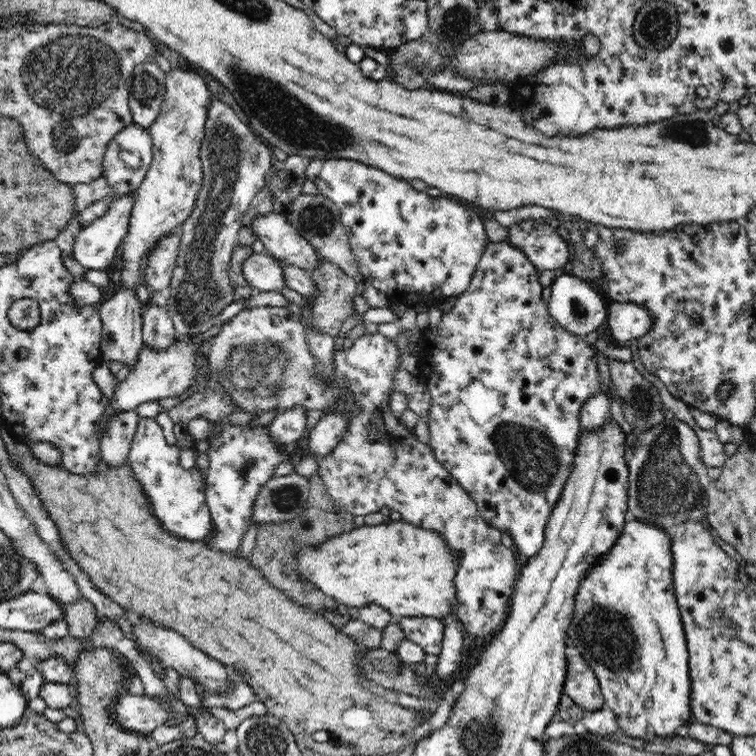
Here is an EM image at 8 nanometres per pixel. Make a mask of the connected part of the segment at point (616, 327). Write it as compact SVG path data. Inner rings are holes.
M608 300L608 328L615 343L642 338L652 326L654 317L646 307L636 303Z

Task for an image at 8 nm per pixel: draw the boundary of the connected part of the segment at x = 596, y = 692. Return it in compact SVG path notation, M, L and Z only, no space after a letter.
M569 642L566 646L567 645L570 645L570 658L568 659L568 666L566 666L566 680L564 690L562 690L562 692L566 692L568 697L572 698L574 703L576 703L576 705L578 705L585 713L604 708L604 695L602 695L600 683L596 678L596 674L594 674L594 669L588 665L586 659L582 657L582 654L578 654L578 649L576 650L576 647L572 648L572 645Z

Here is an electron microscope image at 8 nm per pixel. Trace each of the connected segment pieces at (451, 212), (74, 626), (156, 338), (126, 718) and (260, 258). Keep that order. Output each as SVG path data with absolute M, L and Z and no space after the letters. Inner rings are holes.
M314 157L307 160L306 165L307 178L340 211L339 219L347 230L359 274L385 294L390 304L403 303L407 308L432 306L445 298L459 297L468 288L482 253L490 244L482 216L446 196L428 196L427 192L414 189L406 180L354 159Z
M84 597L68 605L65 610L65 621L68 623L68 634L76 639L89 639L93 628L97 625L98 614L94 603Z
M152 305L141 319L143 344L153 350L167 350L174 346L176 329L165 307Z
M127 691L117 696L114 718L124 730L150 734L154 729L165 726L168 721L167 708L157 697L132 695Z
M267 252L253 253L242 264L242 273L252 288L263 292L278 292L286 288L282 262Z

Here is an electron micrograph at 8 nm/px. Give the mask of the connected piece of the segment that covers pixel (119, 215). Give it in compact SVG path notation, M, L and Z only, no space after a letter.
M123 195L114 199L108 210L93 220L88 226L78 229L75 235L74 252L72 258L82 266L92 270L104 270L114 262L116 251L125 240L126 232L130 226L130 214L134 207L134 196Z

